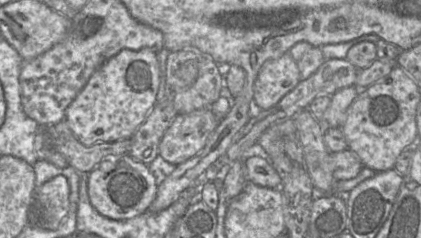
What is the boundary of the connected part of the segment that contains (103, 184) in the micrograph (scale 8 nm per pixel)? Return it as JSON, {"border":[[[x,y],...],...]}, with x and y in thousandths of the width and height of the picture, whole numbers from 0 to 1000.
{"border":[[[306,647],[261,660],[209,727],[209,824],[223,878],[259,920],[299,924],[325,912],[366,845],[375,769],[354,697],[314,664]]]}

